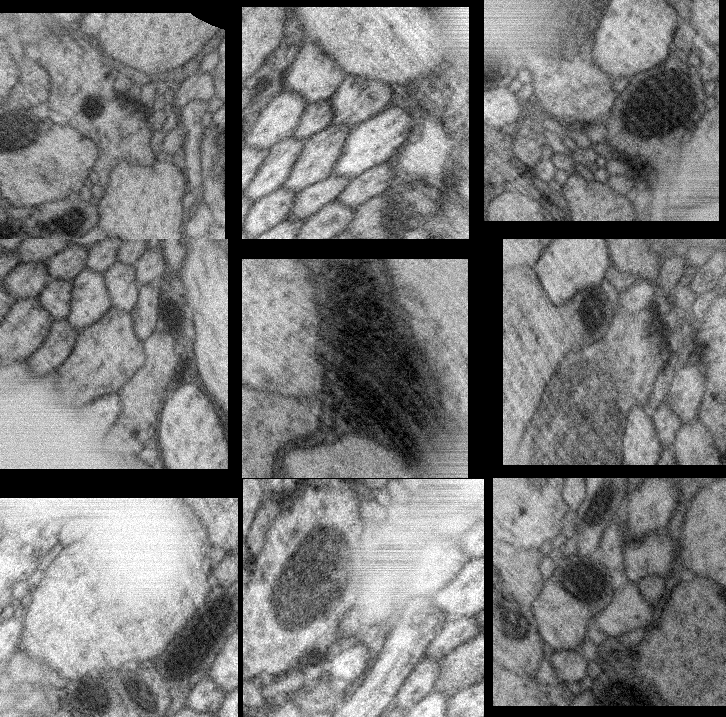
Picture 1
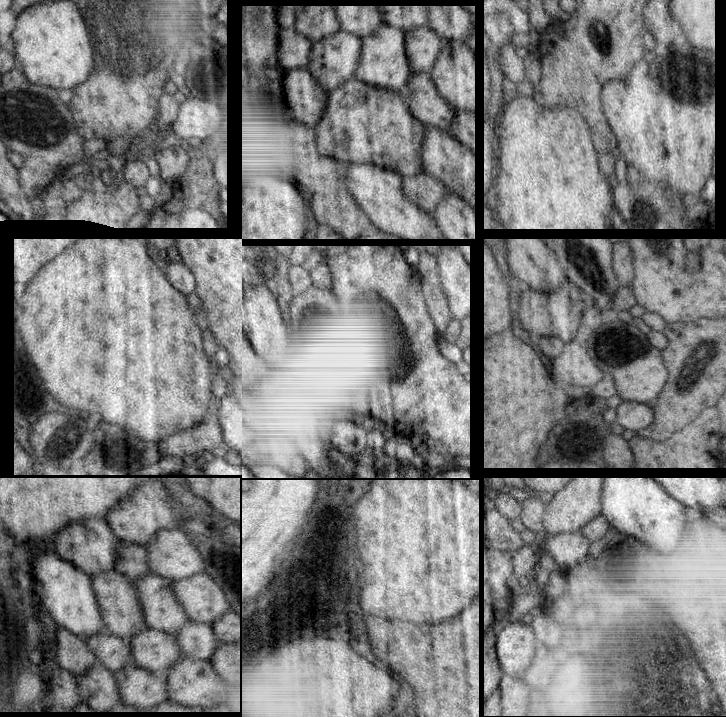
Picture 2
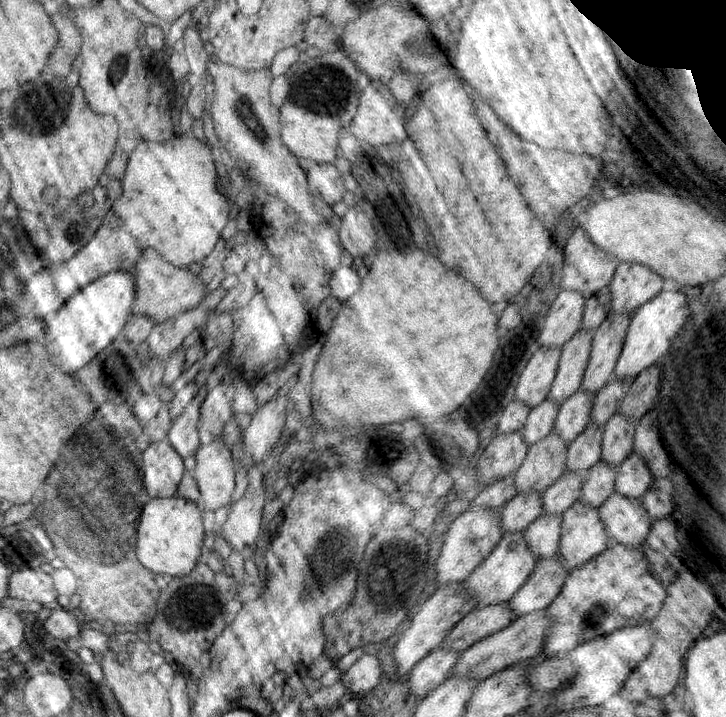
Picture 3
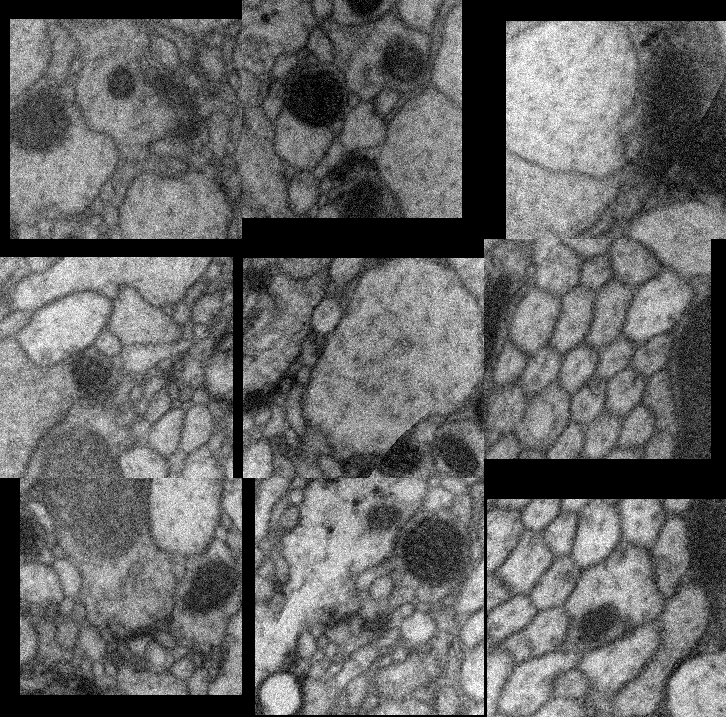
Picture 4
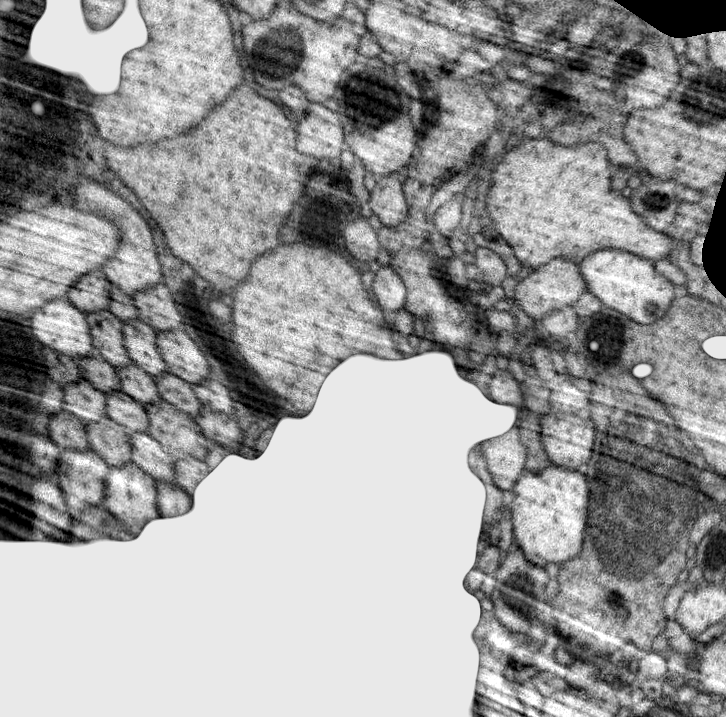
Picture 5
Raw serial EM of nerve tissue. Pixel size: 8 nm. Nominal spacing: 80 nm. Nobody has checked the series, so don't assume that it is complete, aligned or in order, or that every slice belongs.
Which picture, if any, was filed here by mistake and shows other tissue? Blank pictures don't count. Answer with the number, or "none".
none

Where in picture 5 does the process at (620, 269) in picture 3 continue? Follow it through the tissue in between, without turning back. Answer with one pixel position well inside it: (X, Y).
(90, 295)

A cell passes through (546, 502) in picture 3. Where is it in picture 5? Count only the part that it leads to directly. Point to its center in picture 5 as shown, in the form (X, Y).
(157, 462)

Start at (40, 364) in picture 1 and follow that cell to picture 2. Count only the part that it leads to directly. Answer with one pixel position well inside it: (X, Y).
(419, 94)

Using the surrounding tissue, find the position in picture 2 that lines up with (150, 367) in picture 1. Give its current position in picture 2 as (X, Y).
(317, 156)

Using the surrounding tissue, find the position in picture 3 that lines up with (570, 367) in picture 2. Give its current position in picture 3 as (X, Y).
(379, 117)

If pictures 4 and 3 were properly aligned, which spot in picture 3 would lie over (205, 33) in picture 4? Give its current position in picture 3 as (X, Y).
(186, 7)

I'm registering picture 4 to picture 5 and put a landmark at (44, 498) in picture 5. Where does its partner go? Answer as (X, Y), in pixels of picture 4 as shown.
(686, 528)

